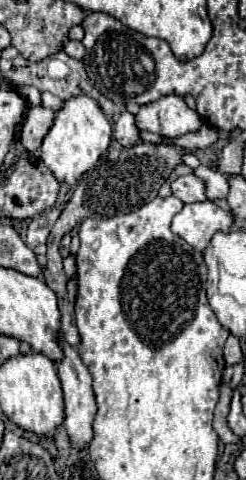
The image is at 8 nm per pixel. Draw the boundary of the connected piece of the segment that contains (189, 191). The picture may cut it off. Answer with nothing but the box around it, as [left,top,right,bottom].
[171,174,207,202]

